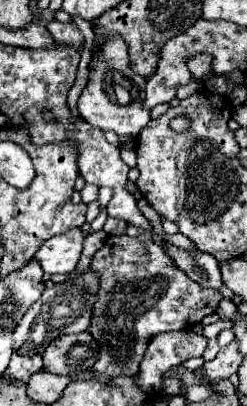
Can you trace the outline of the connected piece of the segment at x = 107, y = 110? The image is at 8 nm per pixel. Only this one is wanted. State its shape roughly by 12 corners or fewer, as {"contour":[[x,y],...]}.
{"contour":[[119,36],[91,62],[79,114],[117,136],[137,136],[151,120],[139,100],[145,78],[129,68]]}

